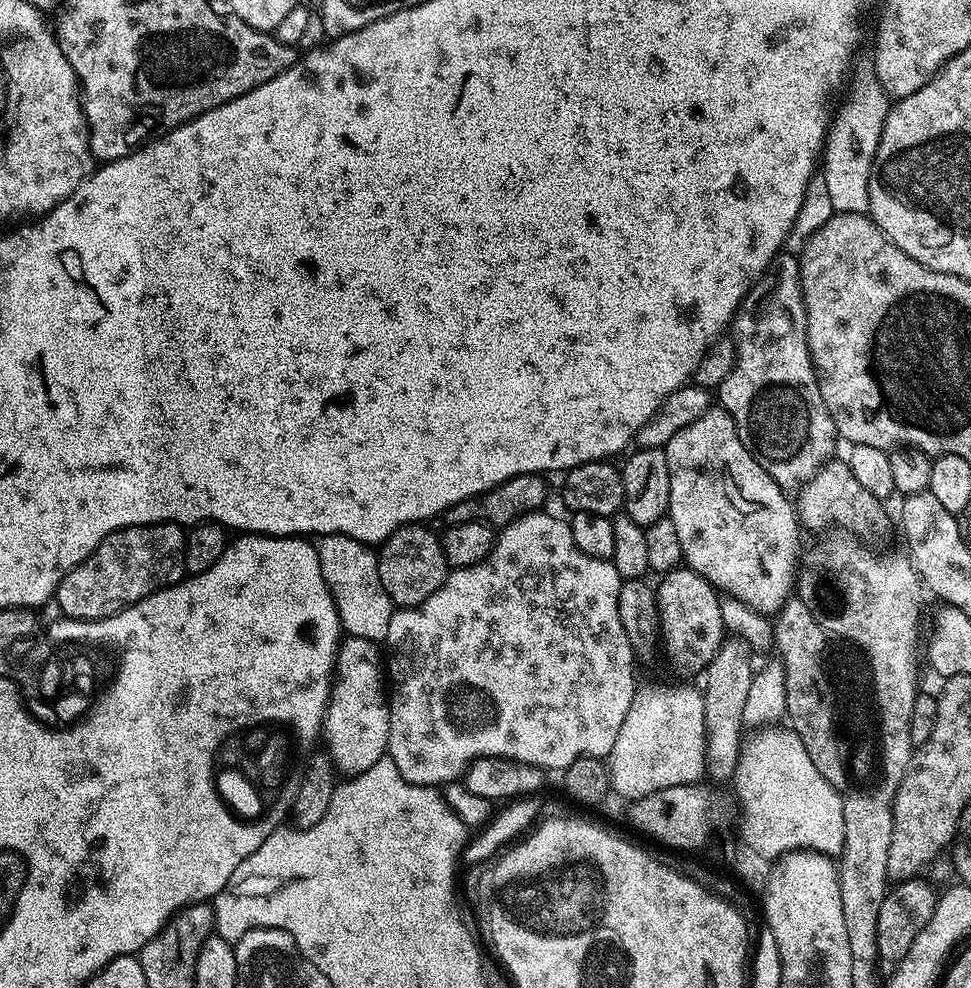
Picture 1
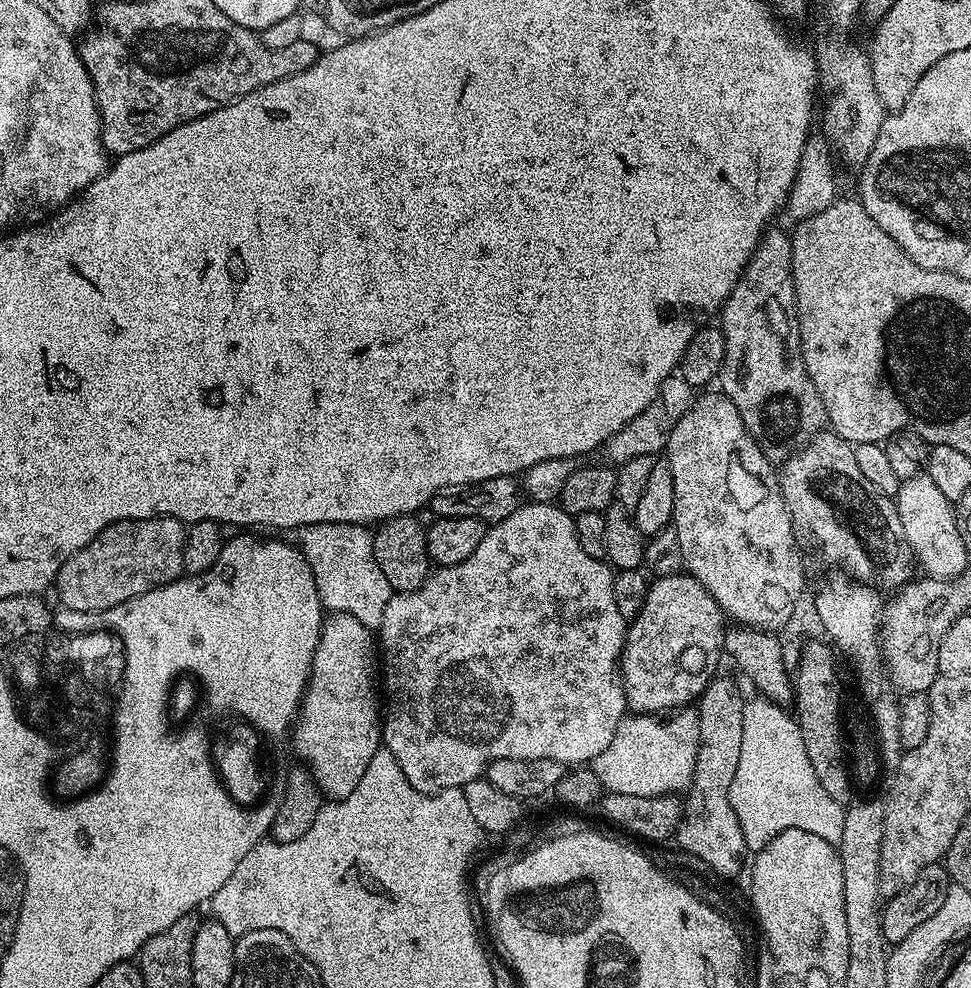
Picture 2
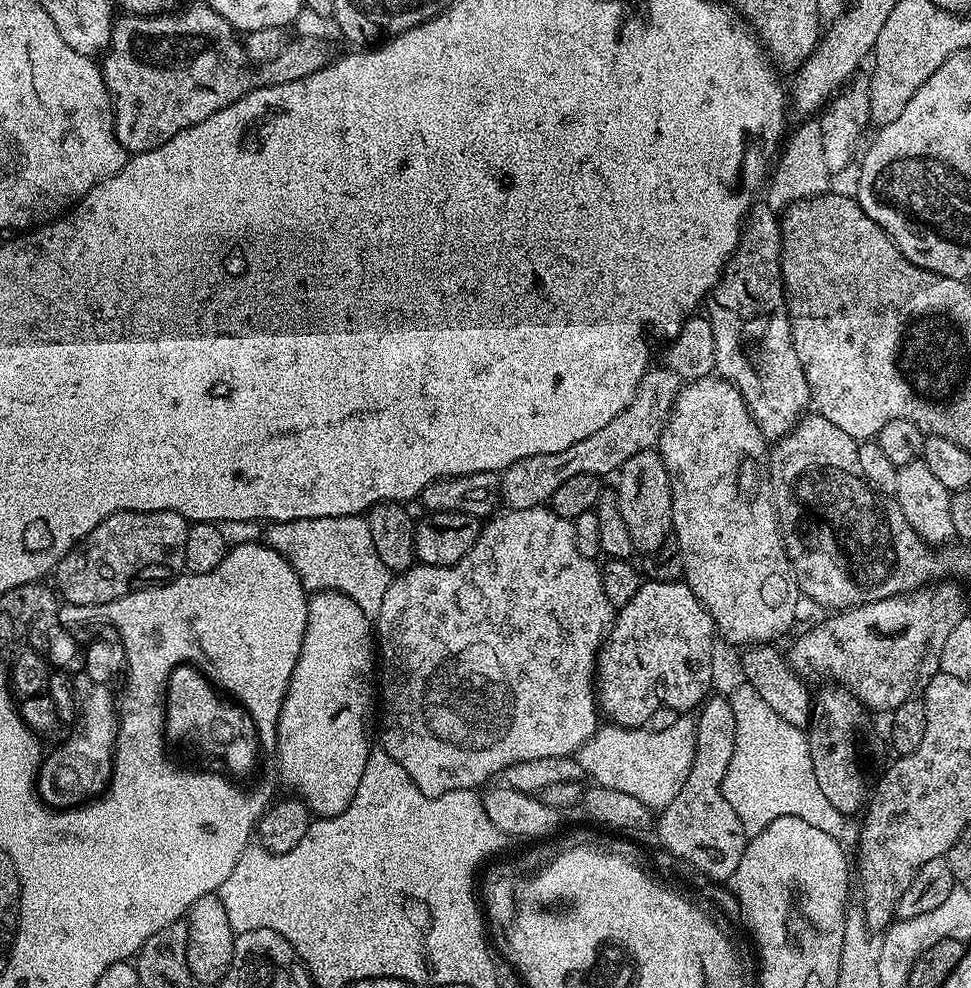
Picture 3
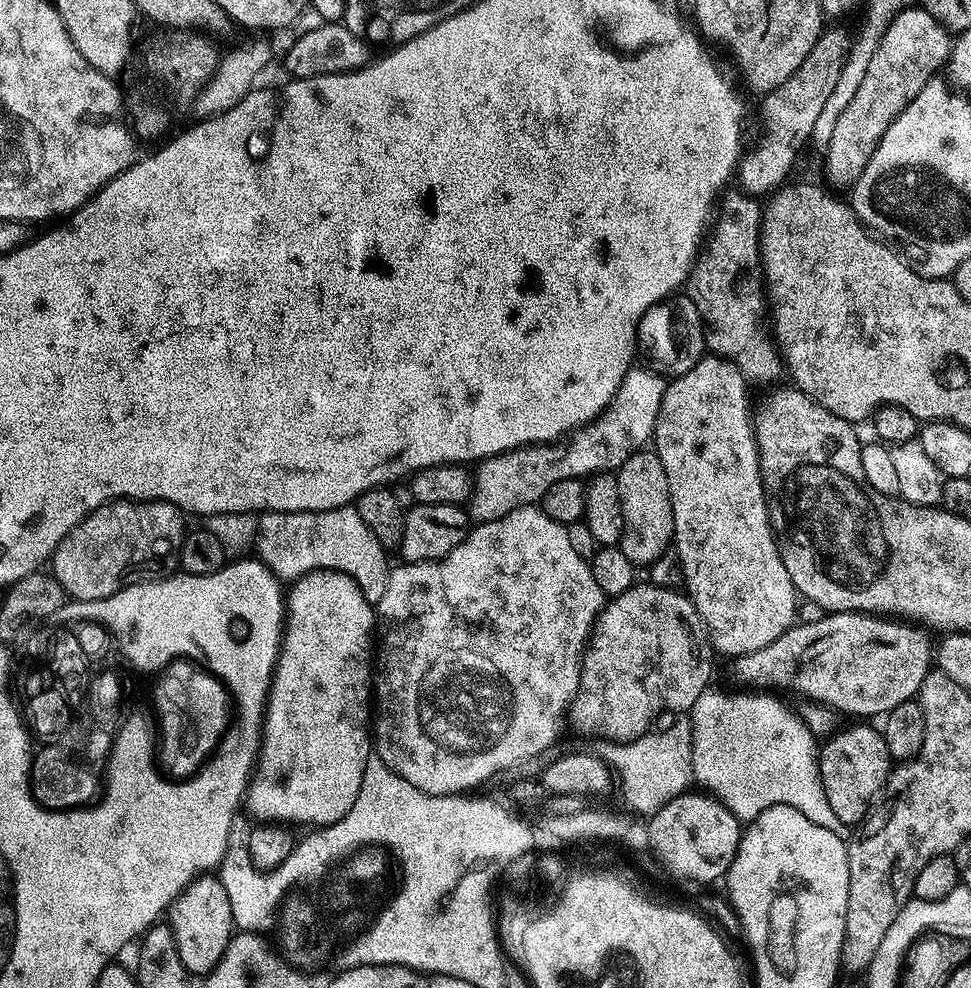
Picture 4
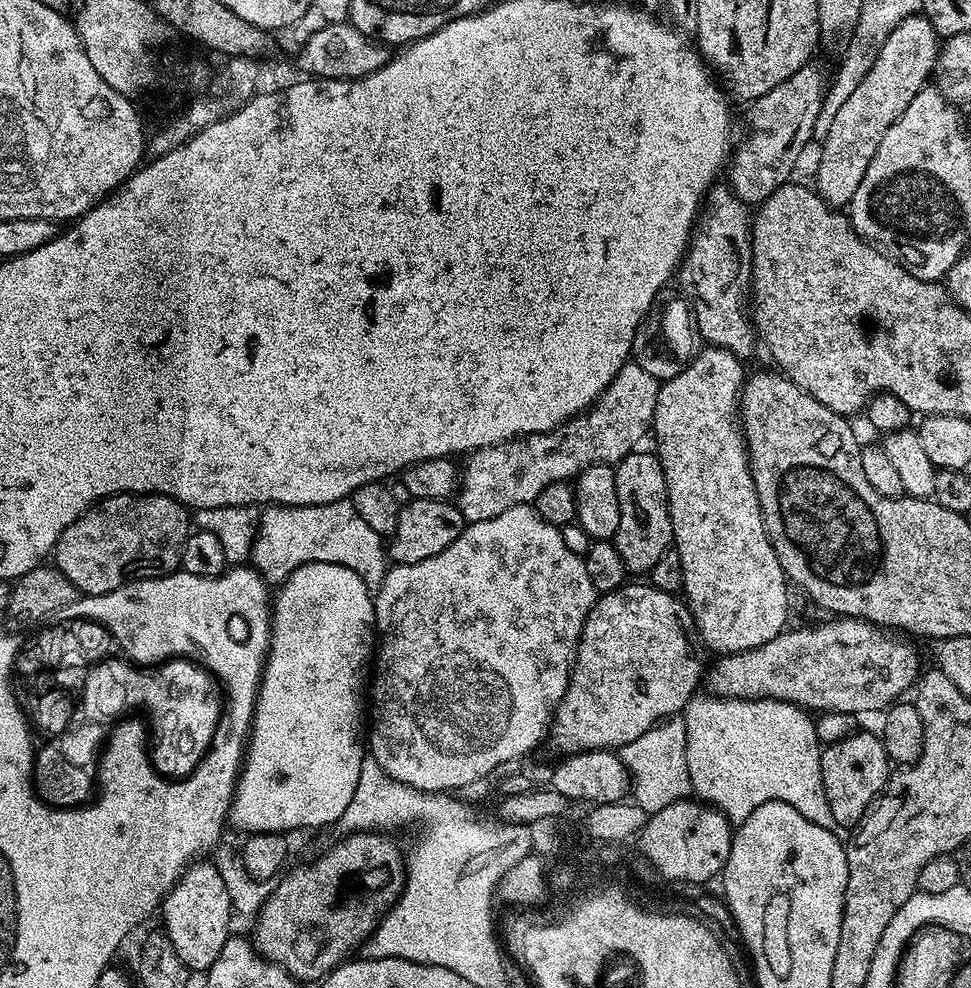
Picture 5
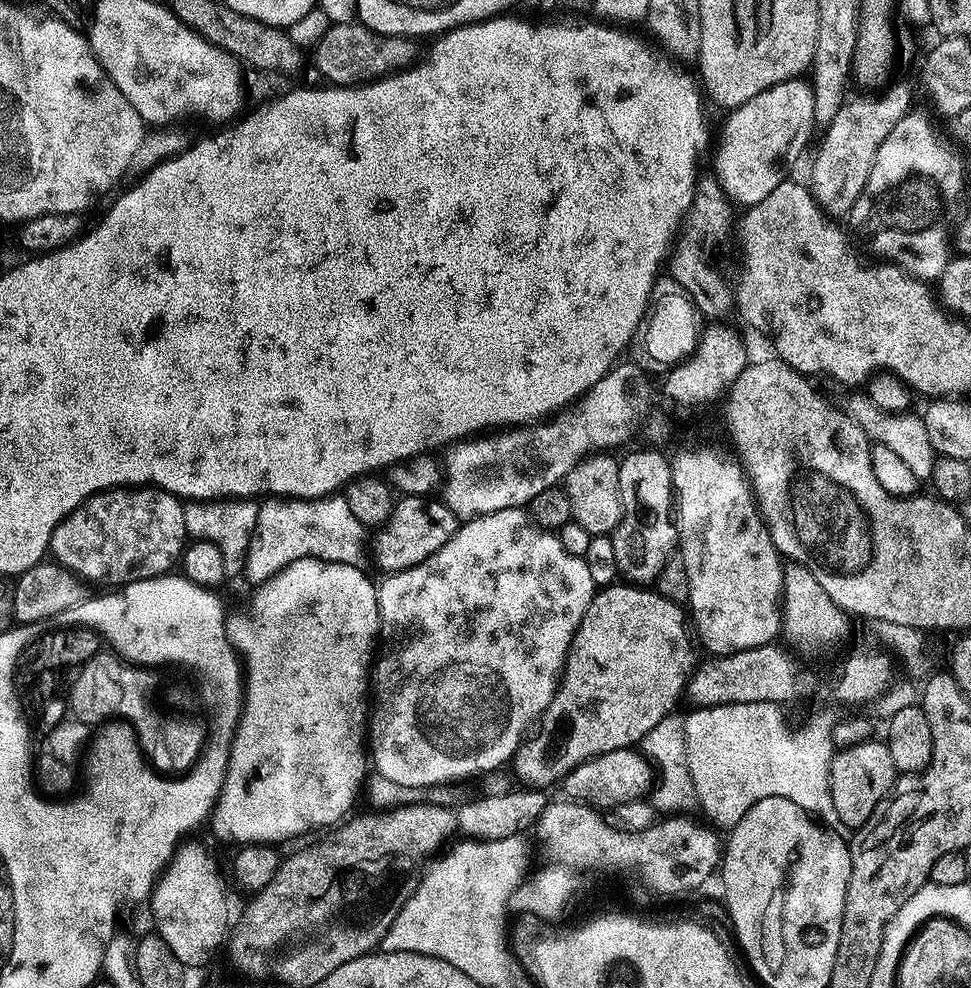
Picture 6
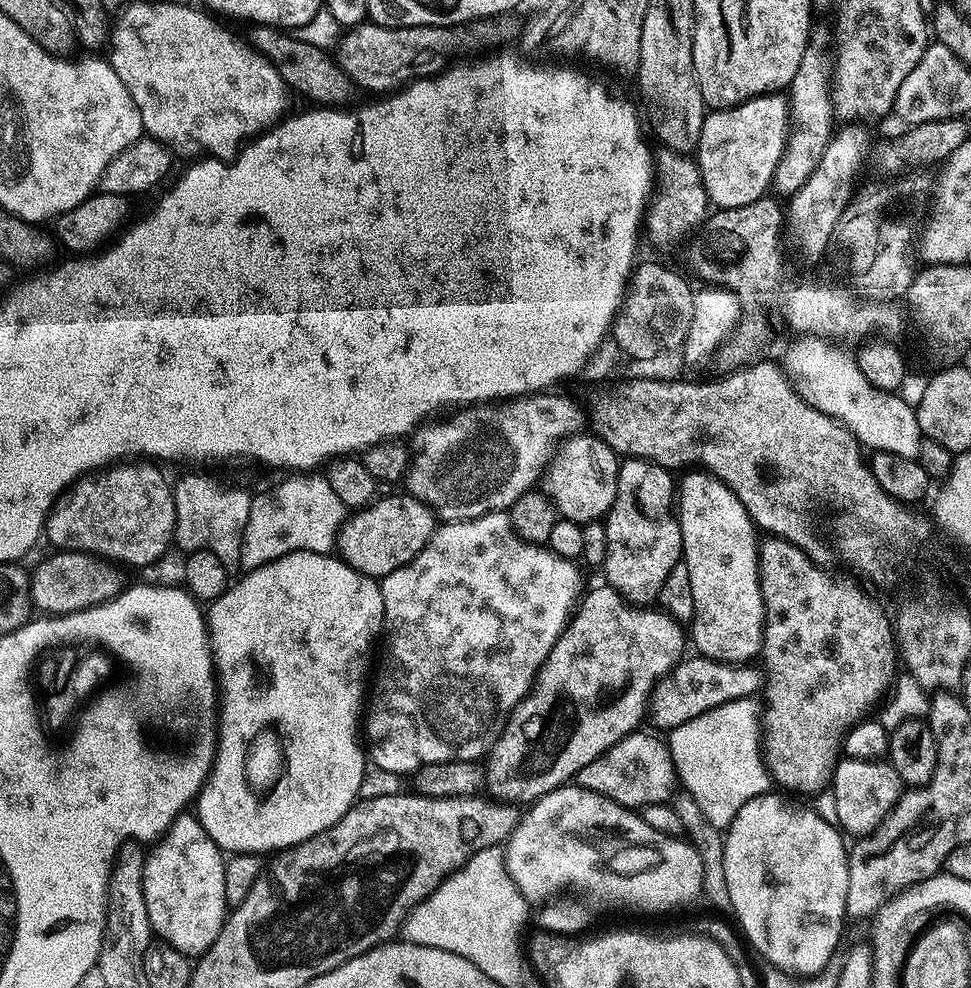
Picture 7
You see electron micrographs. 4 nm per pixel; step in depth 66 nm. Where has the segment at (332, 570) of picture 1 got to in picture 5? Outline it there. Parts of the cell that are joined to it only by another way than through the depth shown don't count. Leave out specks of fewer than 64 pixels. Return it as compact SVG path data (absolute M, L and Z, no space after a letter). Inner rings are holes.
M348 500L310 506L273 504L261 512L264 513L258 516L250 555L251 563L261 576L283 578L303 564L326 562L354 570L369 589L379 589L384 573L390 567L385 543L377 532L362 522L362 518L358 518Z

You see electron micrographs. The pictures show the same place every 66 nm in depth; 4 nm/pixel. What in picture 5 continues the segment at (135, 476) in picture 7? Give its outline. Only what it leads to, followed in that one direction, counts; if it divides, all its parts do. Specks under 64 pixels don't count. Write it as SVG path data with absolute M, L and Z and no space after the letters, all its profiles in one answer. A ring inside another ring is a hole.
M120 492L116 496L107 496L105 500L92 505L88 511L81 514L56 540L54 549L55 567L60 569L60 573L76 587L77 593L84 596L101 596L110 590L118 590L123 584L130 580L153 580L155 576L171 576L173 572L180 568L180 555L184 549L184 544L190 535L190 512L185 505L170 499L168 496L158 496L155 494L133 494L131 492Z

